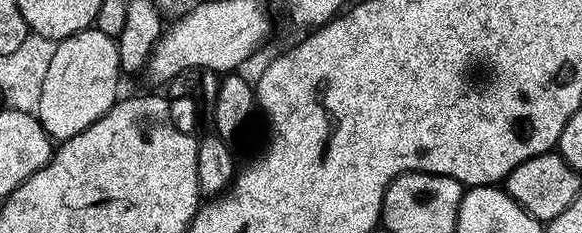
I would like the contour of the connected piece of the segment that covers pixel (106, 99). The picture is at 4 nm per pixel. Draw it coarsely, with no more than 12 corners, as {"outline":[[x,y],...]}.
{"outline":[[90,27],[60,40],[39,123],[71,139],[117,101],[117,42]]}

